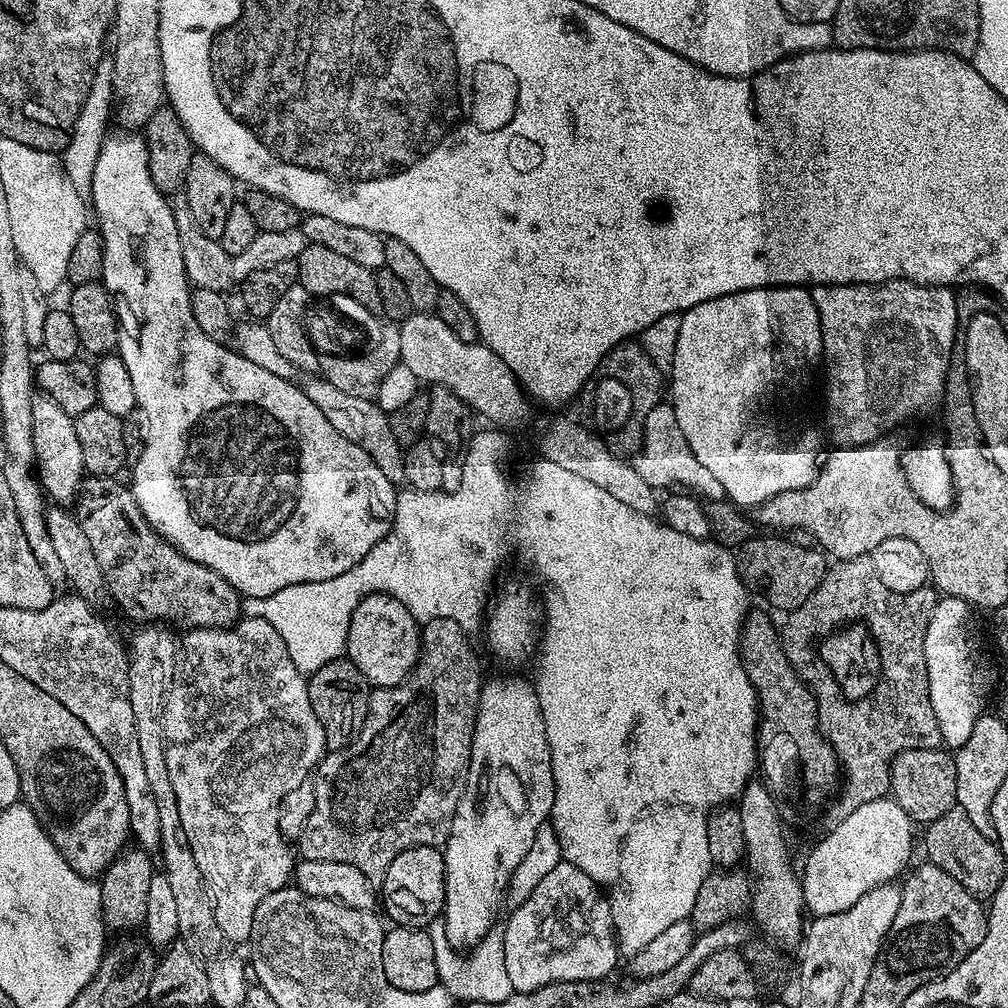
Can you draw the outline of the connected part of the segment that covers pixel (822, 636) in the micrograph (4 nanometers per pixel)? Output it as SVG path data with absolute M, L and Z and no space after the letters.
M871 555L859 556L849 560L836 560L822 578L818 590L814 590L814 594L810 594L810 598L806 598L806 602L802 602L802 606L798 606L790 613L785 619L788 621L785 622L784 628L782 624L780 641L786 650L786 658L792 663L793 670L800 673L801 680L814 693L816 713L820 719L820 730L828 737L829 744L832 745L841 765L846 769L846 780L848 776L848 789L845 790L844 797L836 805L834 805L835 803L831 805L833 808L832 813L828 816L829 825L841 824L846 817L854 814L854 810L858 810L858 806L866 806L866 802L883 800L889 795L892 787L890 782L892 759L895 756L906 750L926 750L927 748L941 747L938 718L934 718L934 706L930 706L930 682L926 674L926 626L930 622L930 614L934 610L937 599L937 589L932 586L925 586L909 592L895 592L882 586L882 578L878 578L878 570L874 570Z

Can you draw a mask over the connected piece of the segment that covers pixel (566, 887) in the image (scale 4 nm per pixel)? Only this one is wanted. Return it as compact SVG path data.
M561 863L534 886L534 890L524 902L517 905L508 920L508 926L502 931L506 974L514 992L538 990L554 982L574 982L575 980L602 980L613 975L612 967L618 957L616 926L612 922L612 907L600 885L582 874L578 866Z

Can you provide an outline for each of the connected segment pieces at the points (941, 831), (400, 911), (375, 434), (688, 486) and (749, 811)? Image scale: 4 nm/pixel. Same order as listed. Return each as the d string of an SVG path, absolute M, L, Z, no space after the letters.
M959 808L946 810L942 818L938 818L934 823L927 825L924 832L924 852L929 861L938 865L946 874L958 878L962 886L971 896L977 898L990 898L998 890L1002 878L1006 874L1006 858L1000 852L1000 846L995 839L986 834L981 834L978 826L966 818L966 814Z
M414 846L410 850L402 850L402 854L398 854L398 858L394 858L394 862L390 862L390 866L388 869L384 871L382 877L382 883L384 883L384 892L382 888L382 896L384 900L384 908L388 911L388 916L392 919L391 923L393 925L402 927L402 928L423 928L427 929L429 926L428 924L432 924L435 922L437 923L438 917L444 911L444 895L446 894L446 874L444 873L444 853L441 851L440 848L431 848L430 846Z
M327 378L309 380L312 381L306 384L306 391L310 402L314 402L314 406L318 406L322 414L326 414L330 426L334 426L334 430L338 430L338 434L342 434L350 442L362 446L362 450L366 450L370 458L374 458L378 470L382 470L382 474L386 474L386 478L390 478L393 484L403 485L405 449L401 448L398 438L394 438L394 430L390 430L389 413L372 400L346 394L346 390L338 390L338 386L334 386Z
M661 402L650 410L650 414L644 423L644 434L640 451L635 453L634 467L638 474L642 476L651 488L663 490L671 484L677 484L677 489L691 490L697 497L704 500L723 500L725 499L722 485L719 484L718 478L694 458L694 450L690 450L690 445L686 442L686 437L678 427L678 418L674 418L674 410L671 403Z
M760 782L749 783L738 797L742 818L742 834L747 863L752 863L754 875L750 914L762 928L767 939L778 942L781 949L797 947L803 939L806 909L803 883L793 868L788 865L788 844L784 841L784 828L776 799Z

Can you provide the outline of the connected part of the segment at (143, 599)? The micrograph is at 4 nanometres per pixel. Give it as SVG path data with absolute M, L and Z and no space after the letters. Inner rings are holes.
M85 475L80 483L80 491L74 501L74 515L82 526L90 547L94 549L94 558L102 566L104 587L107 595L116 599L116 604L136 622L159 622L164 626L175 626L177 629L194 628L230 628L242 619L242 597L236 587L222 574L210 566L202 566L169 544L148 524L147 515L142 511L142 504L124 484L119 484L116 476Z

